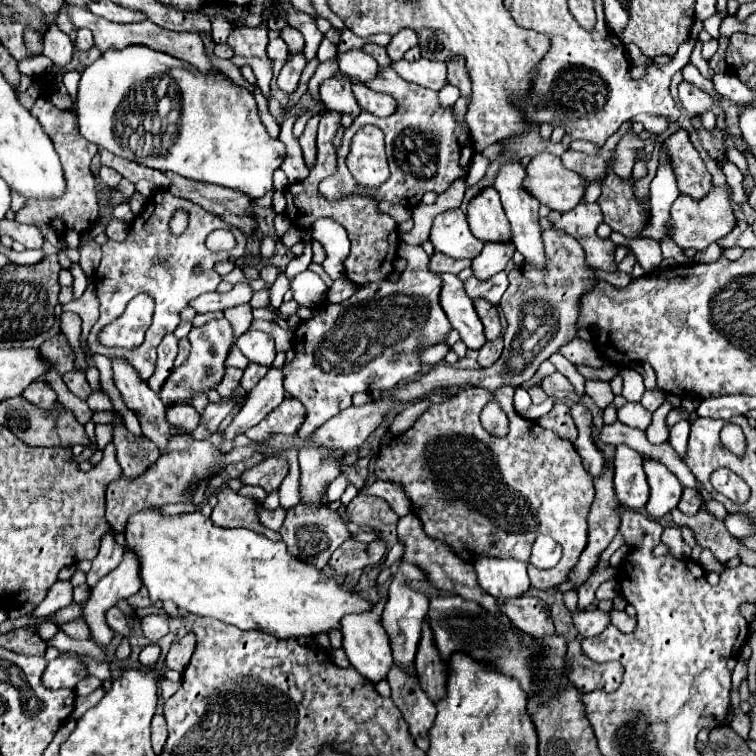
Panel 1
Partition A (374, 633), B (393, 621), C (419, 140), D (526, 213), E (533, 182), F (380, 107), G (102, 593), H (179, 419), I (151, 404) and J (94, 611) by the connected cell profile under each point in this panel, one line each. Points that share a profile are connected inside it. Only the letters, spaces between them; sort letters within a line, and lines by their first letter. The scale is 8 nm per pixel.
A
B
C
D
E
F
G J
H
I

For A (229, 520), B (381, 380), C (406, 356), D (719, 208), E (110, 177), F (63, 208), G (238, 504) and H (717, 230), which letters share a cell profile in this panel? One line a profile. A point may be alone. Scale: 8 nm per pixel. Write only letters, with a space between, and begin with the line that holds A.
A G
B C
D H
E
F

